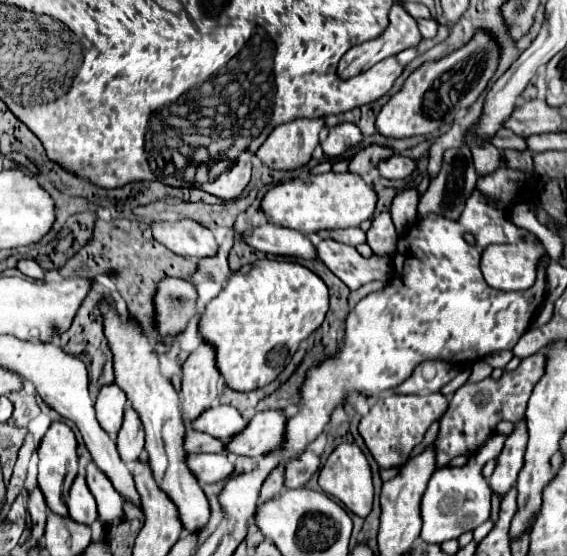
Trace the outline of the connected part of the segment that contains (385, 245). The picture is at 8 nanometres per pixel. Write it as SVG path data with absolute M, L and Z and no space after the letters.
M382 211L380 215L372 219L372 227L368 229L366 235L368 235L368 245L372 247L374 255L378 257L394 255L398 237L396 237L396 229L388 211Z

